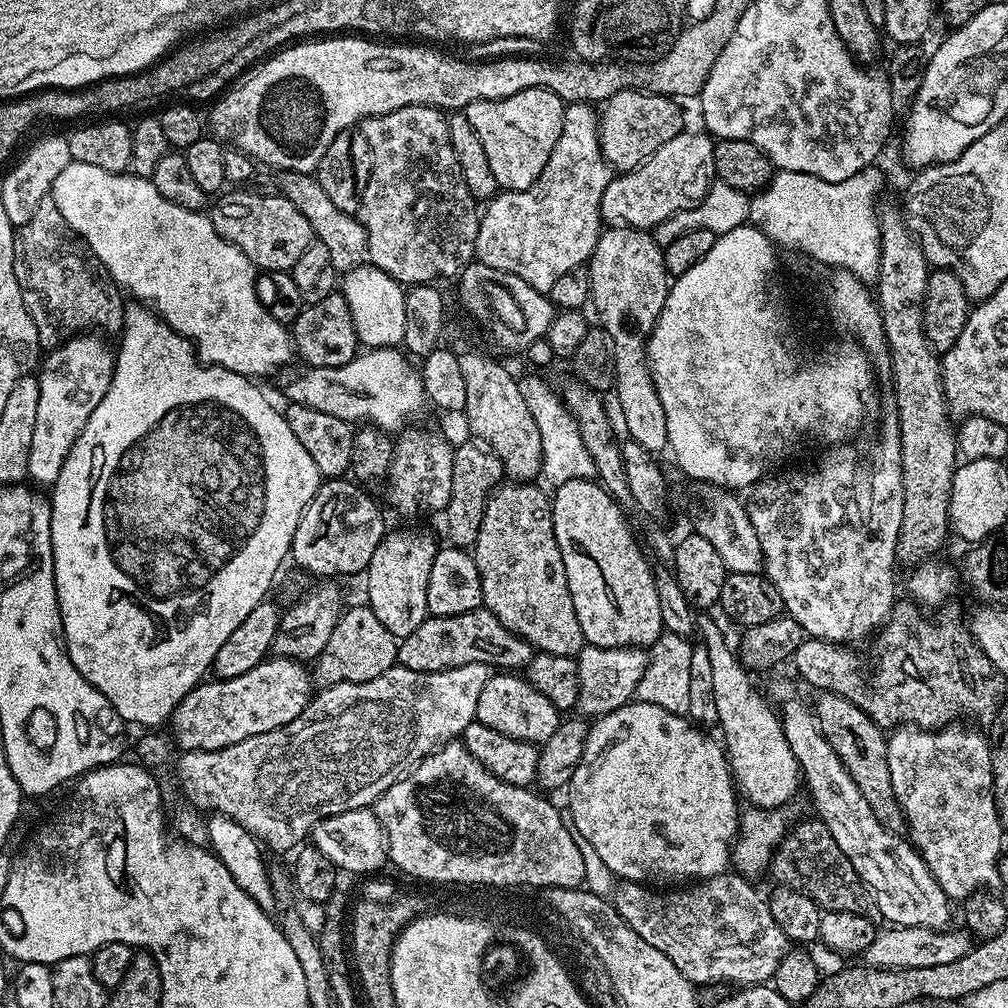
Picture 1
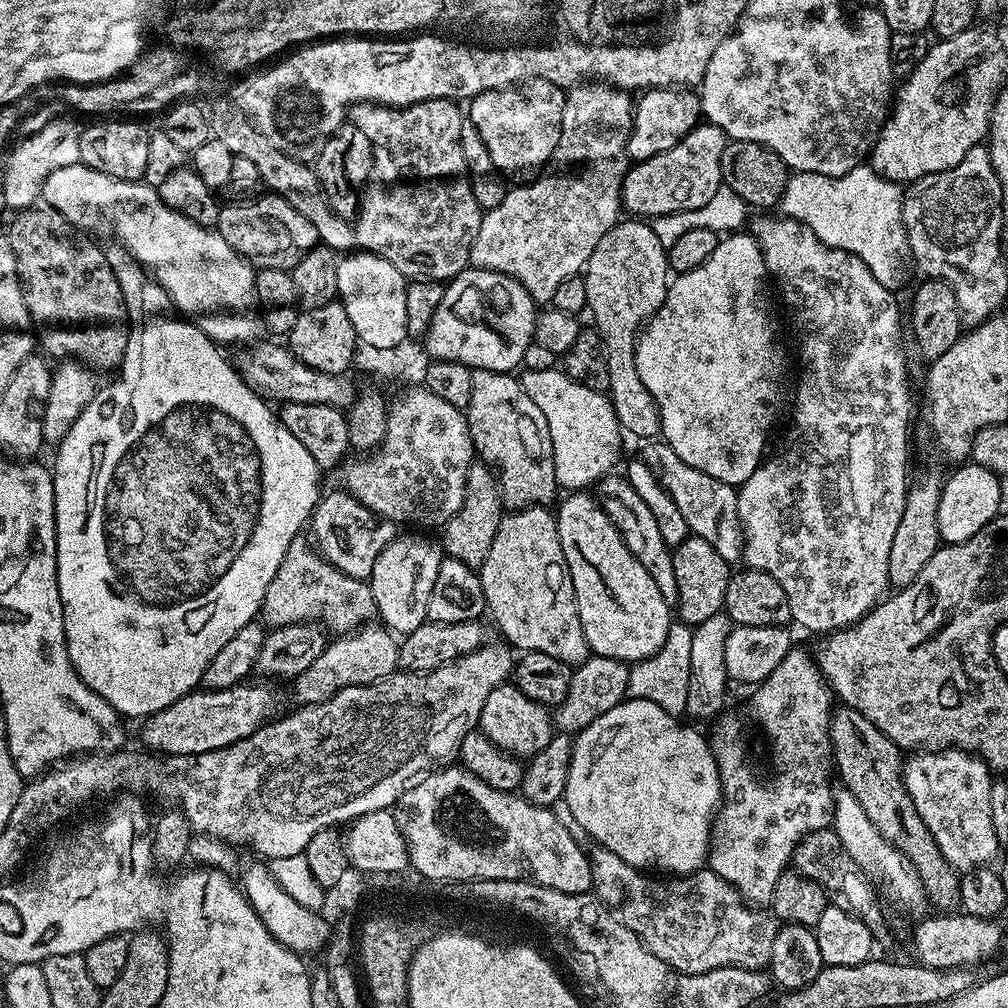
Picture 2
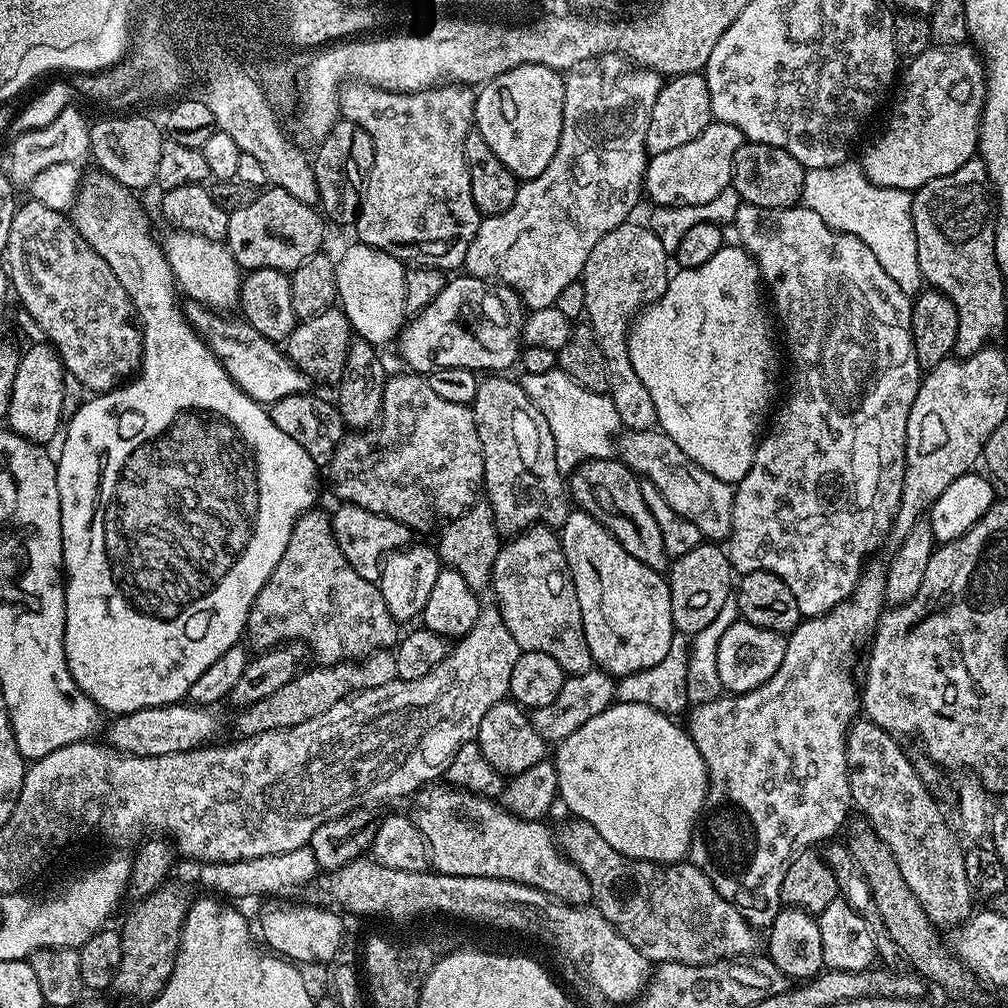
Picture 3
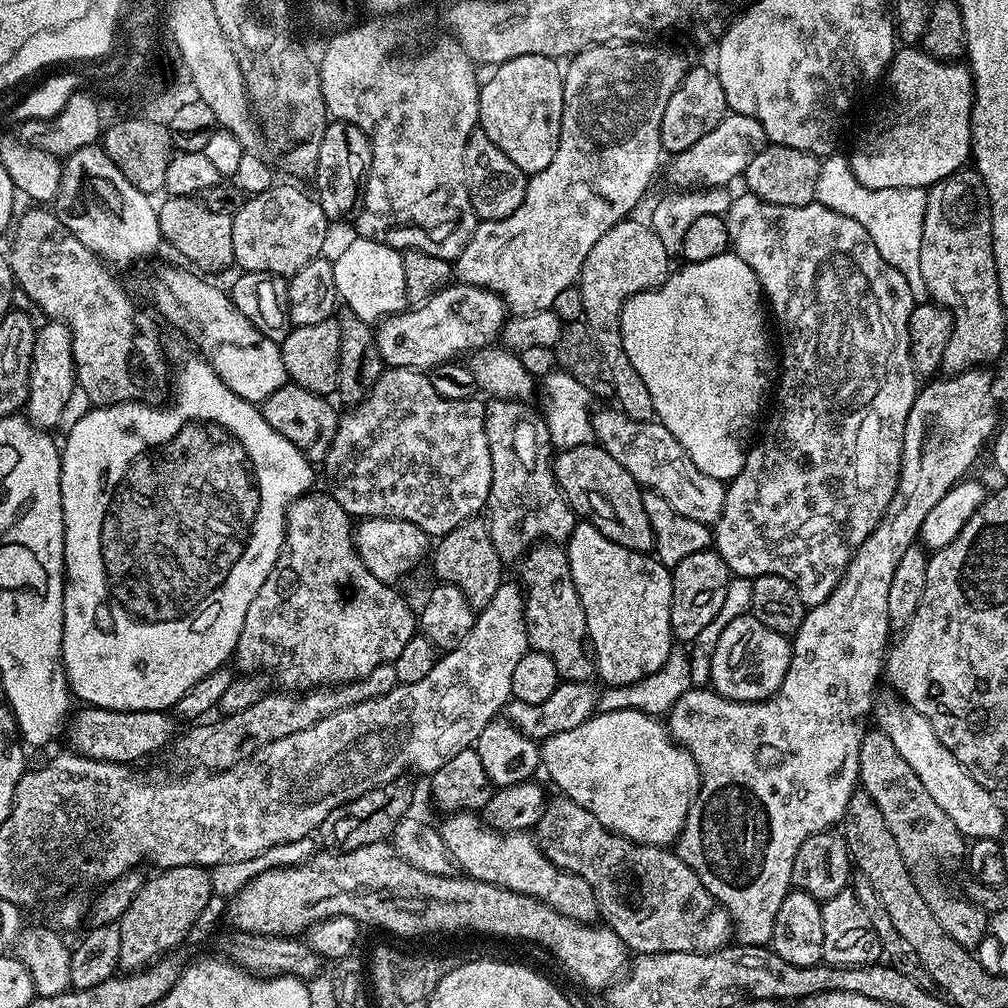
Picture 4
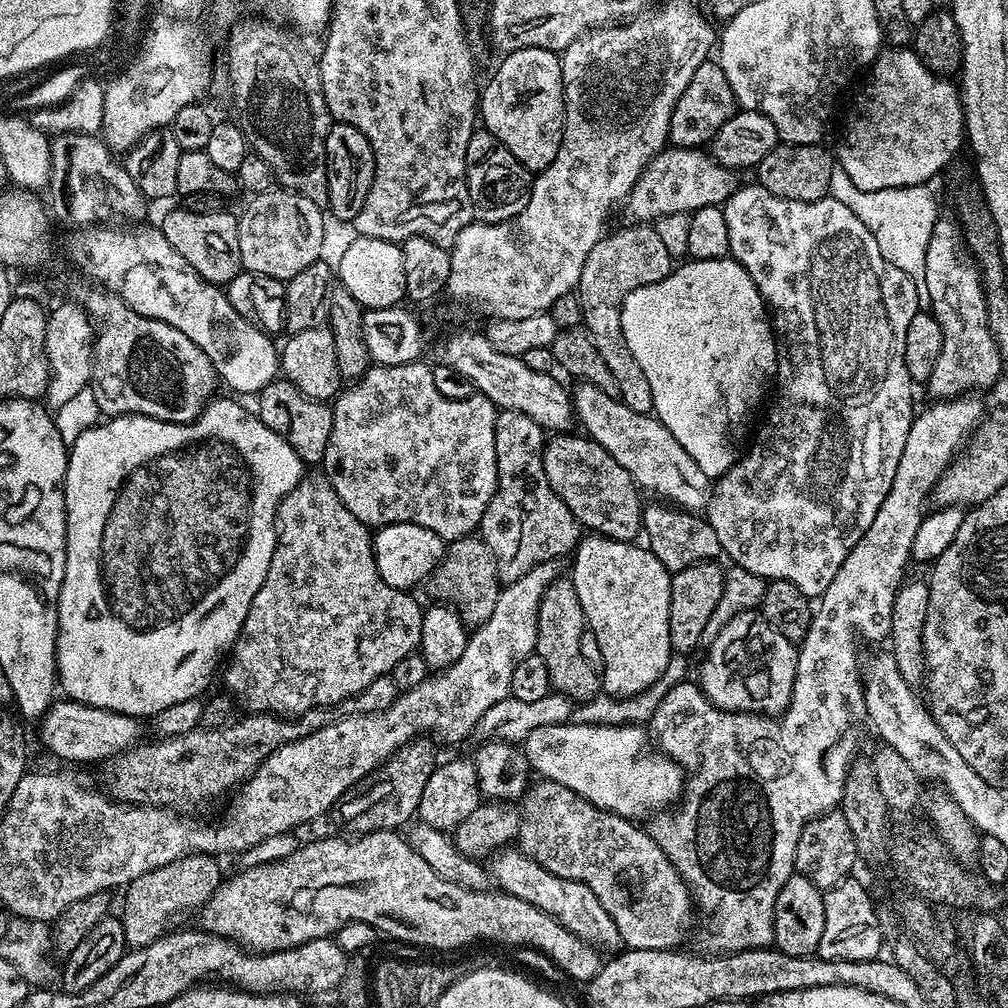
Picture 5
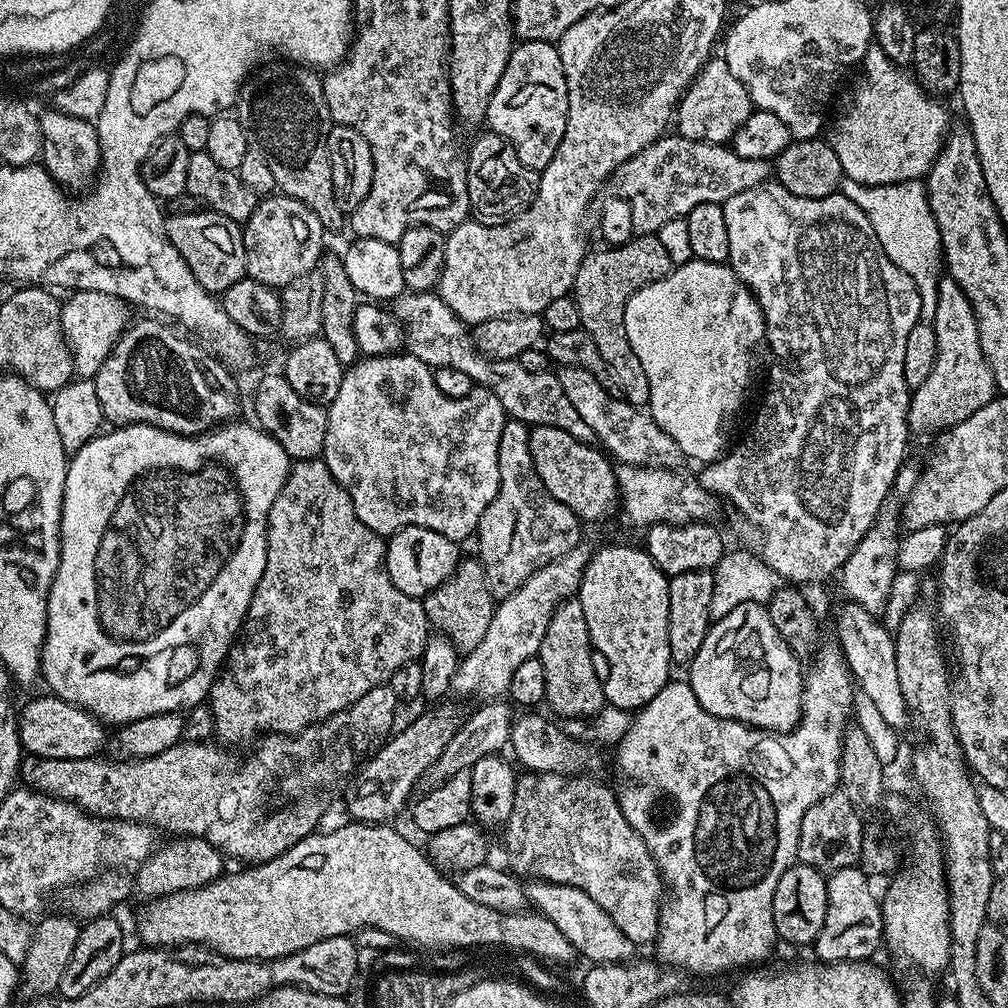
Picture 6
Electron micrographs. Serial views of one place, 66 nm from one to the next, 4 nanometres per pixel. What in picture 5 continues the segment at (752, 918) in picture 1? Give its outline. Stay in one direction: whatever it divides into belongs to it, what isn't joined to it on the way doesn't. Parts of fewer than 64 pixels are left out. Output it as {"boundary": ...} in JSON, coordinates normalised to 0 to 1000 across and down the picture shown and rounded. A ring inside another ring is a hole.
{"boundary":[[[533,773],[518,791],[516,822],[511,836],[515,844],[524,848],[534,859],[554,867],[554,871],[565,871],[585,879],[601,902],[601,907],[613,919],[616,934],[623,940],[633,942],[670,941],[683,921],[683,908],[688,905],[688,894],[683,878],[673,867],[673,863],[661,851],[661,847],[649,835],[638,820],[628,814],[610,810],[608,806],[598,806],[593,800],[581,796],[569,784],[558,780],[549,774]]]}

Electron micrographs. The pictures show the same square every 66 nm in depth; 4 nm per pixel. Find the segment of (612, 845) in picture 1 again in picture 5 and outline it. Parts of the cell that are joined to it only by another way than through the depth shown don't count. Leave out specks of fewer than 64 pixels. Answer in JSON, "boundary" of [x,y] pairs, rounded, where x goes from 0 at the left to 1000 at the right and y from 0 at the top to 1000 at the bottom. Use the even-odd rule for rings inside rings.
{"boundary":[[[564,716],[534,720],[534,724],[526,724],[518,741],[524,761],[533,771],[554,776],[598,806],[608,806],[628,815],[666,803],[679,785],[679,765],[648,741],[638,721],[629,718]]]}

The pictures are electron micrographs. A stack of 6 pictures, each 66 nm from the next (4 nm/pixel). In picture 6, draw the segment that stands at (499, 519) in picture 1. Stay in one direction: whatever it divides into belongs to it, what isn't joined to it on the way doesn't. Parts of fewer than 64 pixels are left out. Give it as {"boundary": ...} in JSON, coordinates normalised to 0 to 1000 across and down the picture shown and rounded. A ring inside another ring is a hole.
{"boundary":[[[574,594],[560,595],[550,605],[542,629],[536,638],[534,648],[538,657],[538,666],[542,669],[543,701],[553,706],[553,711],[565,713],[586,712],[593,709],[601,698],[599,693],[599,676],[596,668],[591,668],[591,659],[587,656],[589,644],[581,621],[581,609],[577,609]]]}

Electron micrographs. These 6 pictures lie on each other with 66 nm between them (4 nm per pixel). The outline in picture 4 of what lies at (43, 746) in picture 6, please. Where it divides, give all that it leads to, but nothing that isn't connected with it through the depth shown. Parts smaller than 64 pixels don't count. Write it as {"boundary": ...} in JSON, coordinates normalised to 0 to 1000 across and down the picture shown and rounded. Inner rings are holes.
{"boundary":[[[83,700],[80,703],[80,706],[72,705],[66,715],[66,741],[85,752],[131,760],[136,757],[134,754],[139,754],[150,746],[161,745],[167,737],[168,741],[176,729],[176,715],[166,705],[109,704],[90,700]]]}

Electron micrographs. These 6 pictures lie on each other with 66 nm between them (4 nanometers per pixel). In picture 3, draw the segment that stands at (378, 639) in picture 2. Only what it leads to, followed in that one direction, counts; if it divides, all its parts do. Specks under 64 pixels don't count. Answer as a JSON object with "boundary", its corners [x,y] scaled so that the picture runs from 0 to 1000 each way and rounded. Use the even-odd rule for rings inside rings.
{"boundary":[[[378,645],[368,647],[366,651],[355,655],[342,655],[335,659],[323,659],[313,661],[307,667],[299,666],[290,675],[284,677],[282,681],[277,682],[272,688],[260,692],[259,695],[252,696],[251,699],[243,701],[238,711],[234,714],[234,722],[238,725],[237,729],[242,732],[254,730],[257,726],[269,726],[271,722],[289,722],[292,718],[299,718],[331,700],[331,696],[339,696],[345,690],[359,685],[371,685],[371,681],[383,681],[383,677],[394,674],[393,662],[391,661],[391,650],[388,646]]]}

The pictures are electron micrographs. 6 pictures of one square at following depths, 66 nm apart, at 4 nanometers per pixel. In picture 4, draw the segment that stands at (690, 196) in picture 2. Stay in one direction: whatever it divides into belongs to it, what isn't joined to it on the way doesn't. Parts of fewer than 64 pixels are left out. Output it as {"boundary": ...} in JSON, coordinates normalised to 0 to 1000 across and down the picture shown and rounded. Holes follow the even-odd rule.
{"boundary":[[[723,113],[716,121],[712,121],[712,125],[708,125],[708,129],[704,129],[704,133],[692,137],[688,145],[670,152],[664,158],[667,159],[664,163],[662,160],[661,171],[663,167],[664,177],[675,183],[690,178],[695,179],[694,183],[698,185],[722,185],[729,175],[730,178],[737,176],[741,163],[759,144],[760,136],[751,119],[743,115]]]}

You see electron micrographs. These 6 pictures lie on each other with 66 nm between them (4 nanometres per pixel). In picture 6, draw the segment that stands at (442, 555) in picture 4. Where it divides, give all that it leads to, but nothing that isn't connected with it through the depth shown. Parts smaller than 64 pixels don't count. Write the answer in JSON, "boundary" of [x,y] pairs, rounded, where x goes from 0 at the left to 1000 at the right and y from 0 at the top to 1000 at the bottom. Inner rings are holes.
{"boundary":[[[474,554],[457,555],[452,566],[438,581],[419,592],[419,598],[425,610],[426,620],[436,630],[448,636],[452,646],[463,649],[471,645],[474,637],[478,637],[482,629],[482,621],[486,621],[486,613],[490,606],[490,593],[486,589],[486,581],[482,577],[482,569],[478,558]]]}

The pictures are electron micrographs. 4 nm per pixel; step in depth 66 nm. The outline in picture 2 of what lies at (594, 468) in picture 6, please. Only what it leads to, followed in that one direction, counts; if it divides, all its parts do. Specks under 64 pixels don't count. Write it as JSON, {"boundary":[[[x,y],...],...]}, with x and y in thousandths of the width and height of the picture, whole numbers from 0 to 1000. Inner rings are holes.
{"boundary":[[[604,470],[590,481],[589,491],[594,496],[597,506],[609,518],[611,525],[615,527],[617,538],[641,562],[645,573],[649,573],[653,586],[657,593],[661,593],[664,601],[673,600],[673,577],[669,577],[669,558],[667,557],[667,545],[661,538],[657,538],[657,529],[653,526],[653,517],[649,510],[645,510],[645,505],[637,494],[633,494],[633,489],[629,487],[629,482],[618,471]]]}

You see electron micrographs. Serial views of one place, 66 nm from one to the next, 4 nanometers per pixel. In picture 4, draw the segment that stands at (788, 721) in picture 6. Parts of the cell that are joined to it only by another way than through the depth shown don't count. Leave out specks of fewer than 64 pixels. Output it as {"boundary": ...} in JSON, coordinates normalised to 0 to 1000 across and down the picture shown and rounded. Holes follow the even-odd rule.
{"boundary":[[[745,609],[728,613],[728,617],[716,625],[712,641],[708,641],[704,682],[713,690],[731,696],[748,698],[752,694],[763,694],[772,681],[776,681],[776,673],[780,673],[785,648],[783,632],[764,625]]]}

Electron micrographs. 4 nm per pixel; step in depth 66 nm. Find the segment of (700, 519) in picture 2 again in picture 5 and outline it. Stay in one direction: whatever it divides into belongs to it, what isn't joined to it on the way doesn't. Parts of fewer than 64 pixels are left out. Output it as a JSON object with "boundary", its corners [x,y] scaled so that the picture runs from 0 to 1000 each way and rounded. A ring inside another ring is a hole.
{"boundary":[[[575,379],[570,383],[571,386],[566,386],[565,396],[570,416],[580,425],[576,426],[599,443],[601,450],[625,470],[630,480],[640,489],[652,488],[660,492],[663,495],[660,497],[672,504],[689,509],[701,505],[707,490],[704,473],[692,466],[688,454],[673,442],[669,431],[661,427],[657,418],[650,412],[625,407],[625,403],[618,401],[608,390],[593,387],[588,381]]]}

